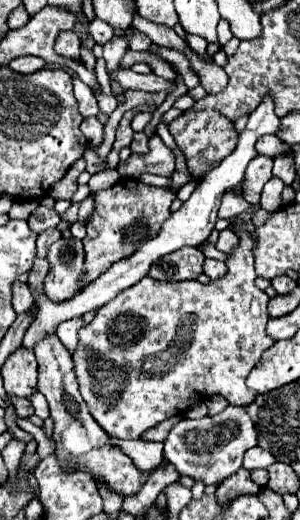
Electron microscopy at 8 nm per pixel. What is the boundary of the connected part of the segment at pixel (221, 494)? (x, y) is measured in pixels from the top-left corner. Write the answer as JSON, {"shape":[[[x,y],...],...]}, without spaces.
{"shape":[[[242,468],[242,472],[236,472],[236,476],[230,476],[228,480],[224,480],[224,484],[218,486],[216,490],[216,498],[220,504],[230,504],[232,500],[240,498],[240,496],[250,496],[250,494],[258,494],[262,488],[252,482],[250,472]]]}

